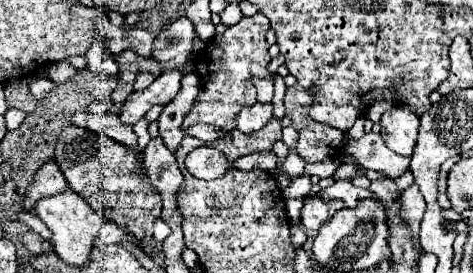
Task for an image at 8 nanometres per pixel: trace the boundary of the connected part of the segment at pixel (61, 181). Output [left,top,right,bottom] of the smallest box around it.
[23,161,67,211]

